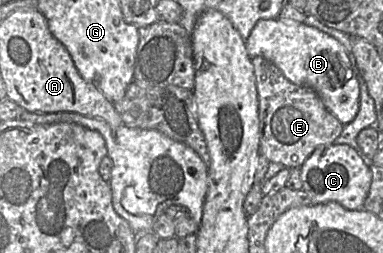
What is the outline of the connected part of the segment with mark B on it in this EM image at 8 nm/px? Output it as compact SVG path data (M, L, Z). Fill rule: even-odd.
M281 19L259 20L245 41L249 56L260 56L273 63L293 84L313 89L326 109L346 125L359 111L360 88L348 55L334 37L315 27Z

